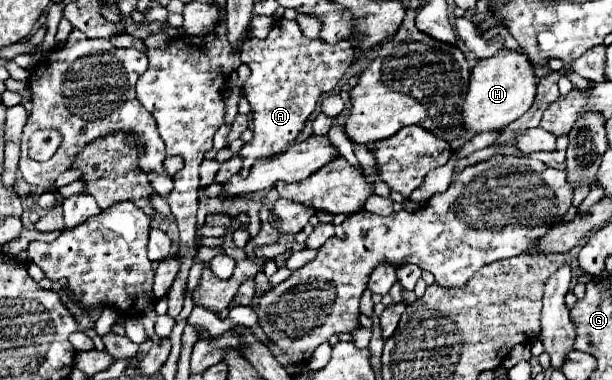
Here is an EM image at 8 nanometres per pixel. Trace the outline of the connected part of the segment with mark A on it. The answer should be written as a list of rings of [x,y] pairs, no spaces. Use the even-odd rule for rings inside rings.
[[[284,20],[282,24],[276,24],[270,34],[260,40],[254,36],[248,36],[240,48],[240,58],[242,62],[250,68],[250,78],[244,84],[244,96],[252,106],[252,122],[254,122],[254,138],[244,144],[240,150],[240,156],[244,158],[242,170],[248,172],[248,168],[258,160],[258,158],[268,158],[274,154],[280,154],[286,150],[286,146],[298,136],[298,132],[304,128],[306,118],[316,110],[316,104],[322,94],[330,92],[336,88],[336,84],[342,80],[346,74],[348,66],[354,62],[354,50],[348,40],[340,40],[340,44],[324,44],[320,38],[306,38],[298,26],[296,20]]]

